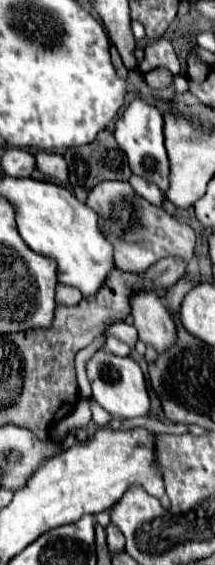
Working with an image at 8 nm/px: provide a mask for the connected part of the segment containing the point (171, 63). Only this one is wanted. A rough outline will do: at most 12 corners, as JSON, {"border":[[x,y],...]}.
{"border":[[166,38],[148,44],[143,73],[159,67],[180,72],[180,60]]}

